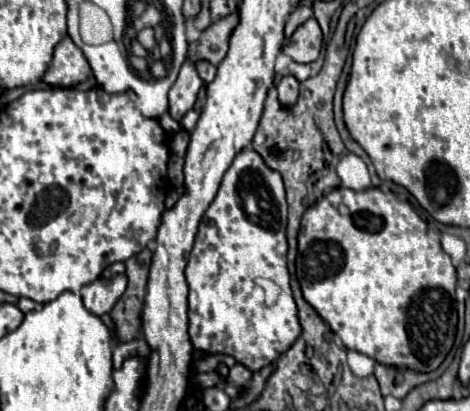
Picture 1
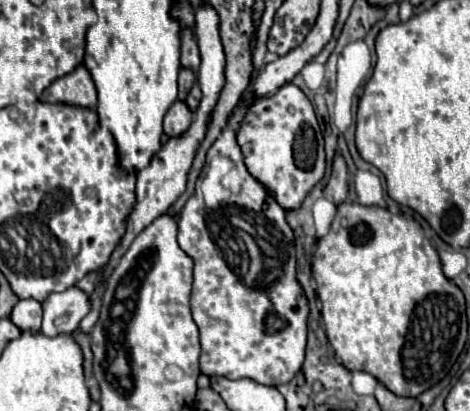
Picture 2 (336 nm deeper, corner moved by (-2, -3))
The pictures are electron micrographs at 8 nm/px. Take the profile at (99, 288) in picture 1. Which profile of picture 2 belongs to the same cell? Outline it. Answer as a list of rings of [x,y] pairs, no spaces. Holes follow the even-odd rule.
[[[77,286],[65,292],[53,292],[43,302],[43,328],[45,336],[75,332],[79,322],[91,312],[91,296]]]

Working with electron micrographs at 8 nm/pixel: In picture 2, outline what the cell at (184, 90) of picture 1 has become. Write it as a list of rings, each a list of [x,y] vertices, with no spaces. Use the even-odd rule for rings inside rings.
[[[175,100],[173,106],[169,108],[169,112],[165,114],[165,120],[163,120],[163,130],[167,136],[177,136],[181,132],[185,132],[189,128],[189,122],[191,122],[191,110],[185,102],[181,100]]]

